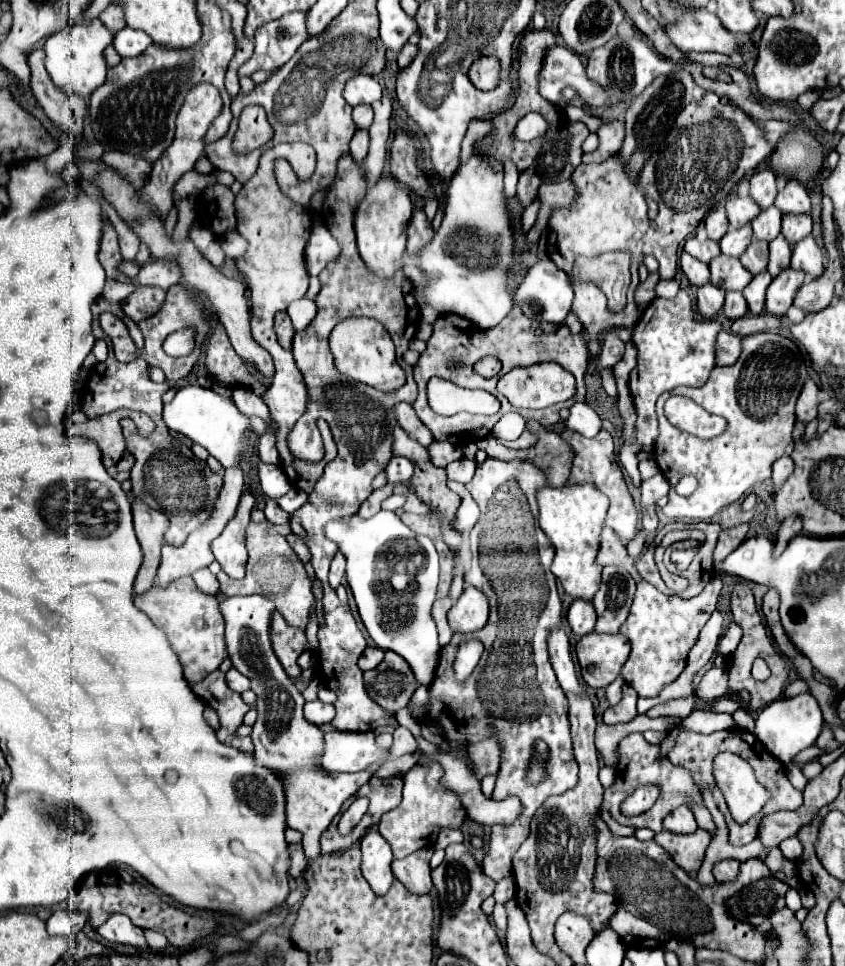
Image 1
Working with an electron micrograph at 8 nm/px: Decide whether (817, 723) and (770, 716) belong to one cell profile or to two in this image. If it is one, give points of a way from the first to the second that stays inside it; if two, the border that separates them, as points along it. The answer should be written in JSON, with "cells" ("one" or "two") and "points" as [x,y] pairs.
{"cells":"one","points":[[793,723]]}

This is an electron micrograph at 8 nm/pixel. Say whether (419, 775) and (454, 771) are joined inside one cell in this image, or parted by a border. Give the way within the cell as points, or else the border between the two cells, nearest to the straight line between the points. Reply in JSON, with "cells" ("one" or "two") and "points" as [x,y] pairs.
{"cells":"two","points":[[418,764],[436,763],[442,765],[444,771],[442,782],[444,786],[454,790],[459,796],[461,803],[466,807],[468,819]]}

